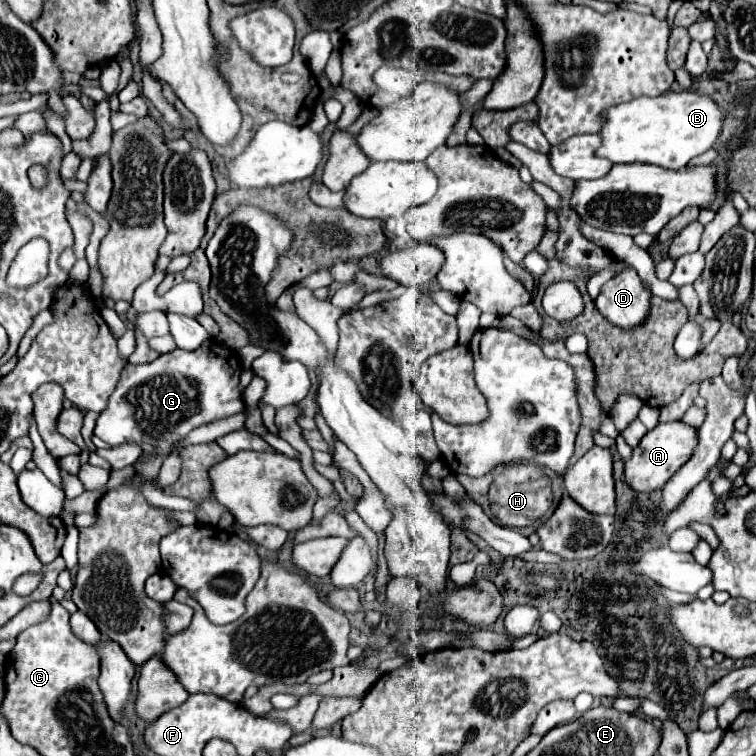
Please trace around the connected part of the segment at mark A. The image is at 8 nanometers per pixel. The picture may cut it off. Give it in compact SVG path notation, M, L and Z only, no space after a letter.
M671 421L671 423L659 423L655 429L651 429L641 443L633 449L631 459L625 461L625 479L635 491L655 491L689 461L693 455L693 449L697 447L697 429L683 423L683 421Z

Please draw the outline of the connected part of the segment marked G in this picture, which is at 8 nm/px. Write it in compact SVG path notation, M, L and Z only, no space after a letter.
M205 341L197 351L175 349L151 363L127 365L93 433L109 445L137 443L147 453L169 451L189 431L243 411L241 391L237 389L239 375L237 351L231 353L229 347L215 341Z

